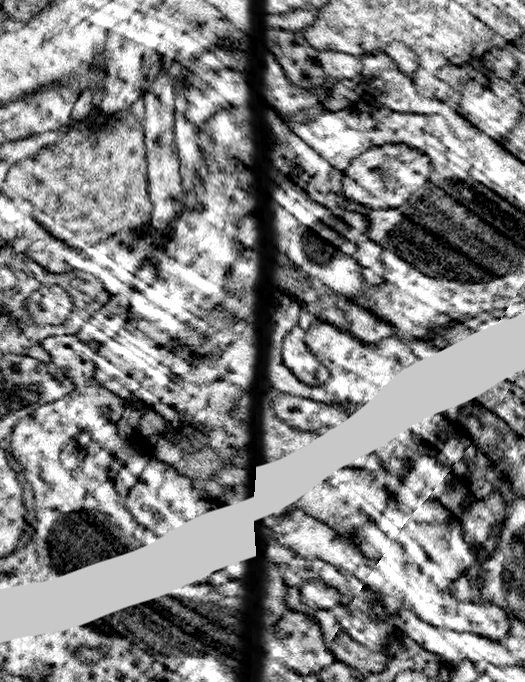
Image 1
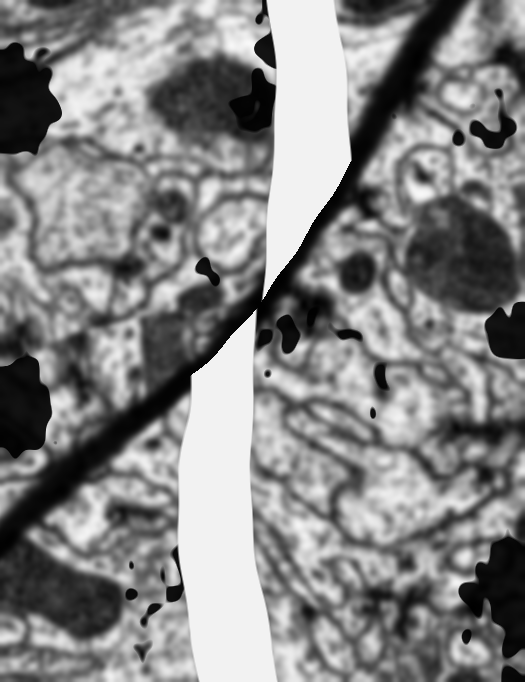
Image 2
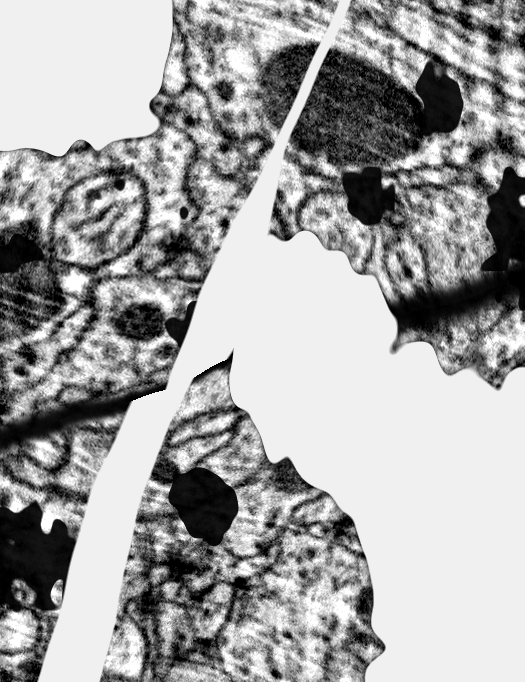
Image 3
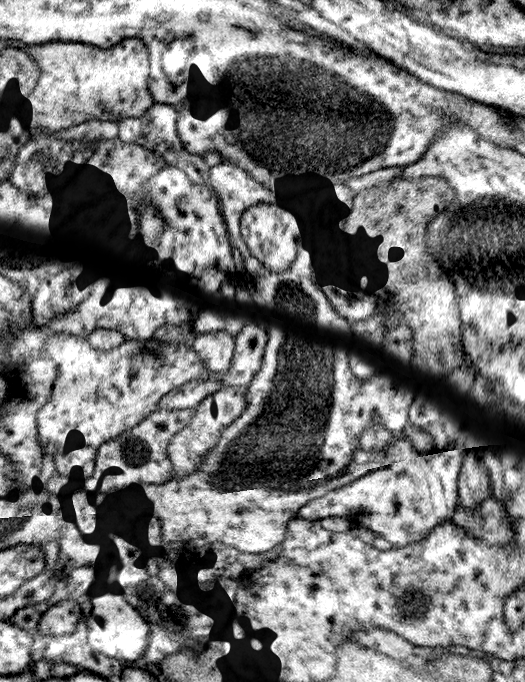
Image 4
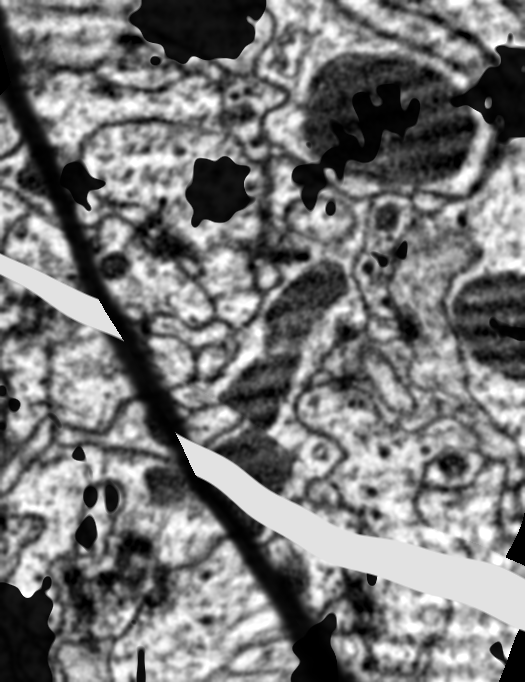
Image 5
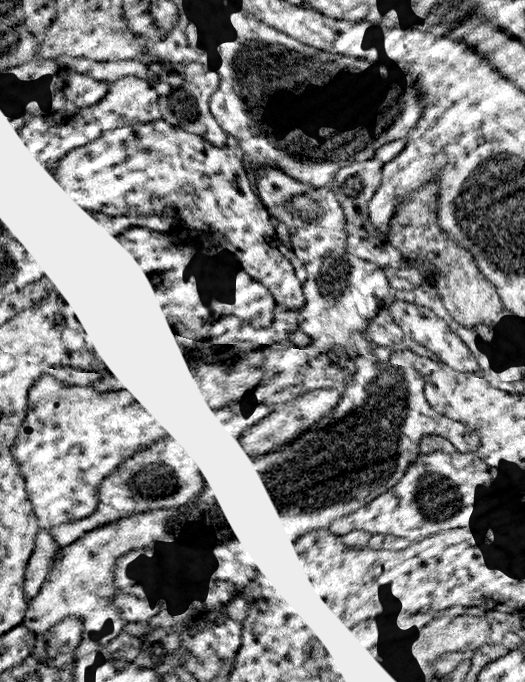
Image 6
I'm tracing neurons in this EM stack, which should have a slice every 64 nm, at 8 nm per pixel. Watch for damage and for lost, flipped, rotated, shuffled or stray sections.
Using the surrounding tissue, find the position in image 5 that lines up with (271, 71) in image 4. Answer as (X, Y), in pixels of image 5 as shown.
(361, 74)

